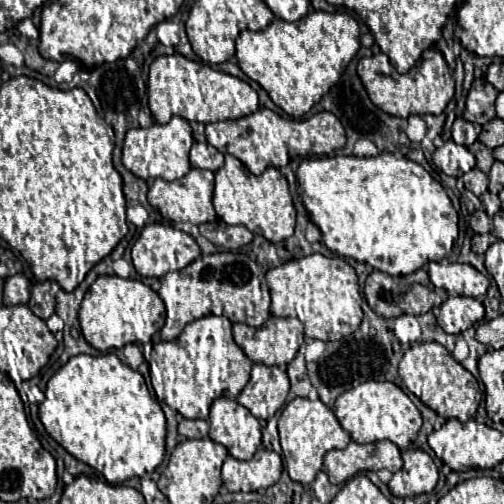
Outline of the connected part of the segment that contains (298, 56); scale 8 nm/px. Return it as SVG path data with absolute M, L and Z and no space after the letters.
M311 12L297 22L275 18L265 30L241 32L235 42L239 68L291 118L303 118L337 84L361 46L359 24L345 12Z

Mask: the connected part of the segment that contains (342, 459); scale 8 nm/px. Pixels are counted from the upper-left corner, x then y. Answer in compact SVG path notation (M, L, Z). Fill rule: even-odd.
M351 442L345 450L331 450L325 454L323 470L329 476L331 484L343 484L349 478L363 472L377 472L387 468L389 472L399 472L403 468L399 448L389 442L373 442L373 444L357 444Z

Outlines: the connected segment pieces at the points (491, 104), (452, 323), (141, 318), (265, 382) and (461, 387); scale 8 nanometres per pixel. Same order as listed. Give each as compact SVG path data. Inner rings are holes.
M477 78L473 80L473 86L467 94L467 106L463 112L463 118L475 124L487 124L495 118L495 98L497 98L497 90L485 80L485 78Z
M455 296L455 298L449 298L447 302L443 302L437 324L447 334L461 334L467 328L481 322L483 316L485 316L485 310L479 300L467 298L467 296Z
M99 276L85 294L79 308L79 322L85 340L101 350L123 348L125 344L149 344L165 324L165 304L155 290L133 278Z
M255 364L249 384L237 396L237 402L245 406L255 418L271 418L283 404L289 392L289 378L279 366Z
M423 342L411 346L399 364L399 376L409 392L413 392L425 406L435 410L445 420L455 418L459 422L467 422L475 416L481 402L477 380L459 362L455 362L453 356L439 342Z

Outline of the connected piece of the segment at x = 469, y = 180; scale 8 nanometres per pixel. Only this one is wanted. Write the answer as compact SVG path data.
M473 168L462 176L464 186L466 189L472 191L476 196L480 196L487 192L488 177L485 173L481 172L479 168Z

